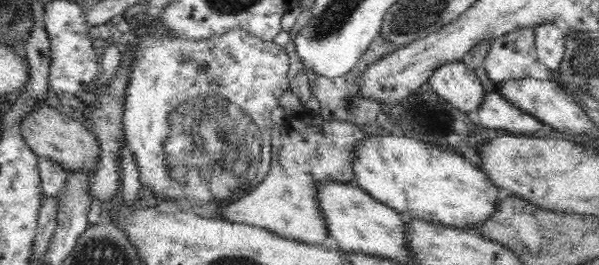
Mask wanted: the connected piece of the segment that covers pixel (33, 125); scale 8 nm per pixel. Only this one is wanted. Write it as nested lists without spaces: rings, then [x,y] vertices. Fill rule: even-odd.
[[[55,101],[45,102],[27,117],[23,117],[21,136],[33,152],[56,161],[67,173],[95,172],[98,169],[101,146],[93,130],[85,123],[61,113]]]

